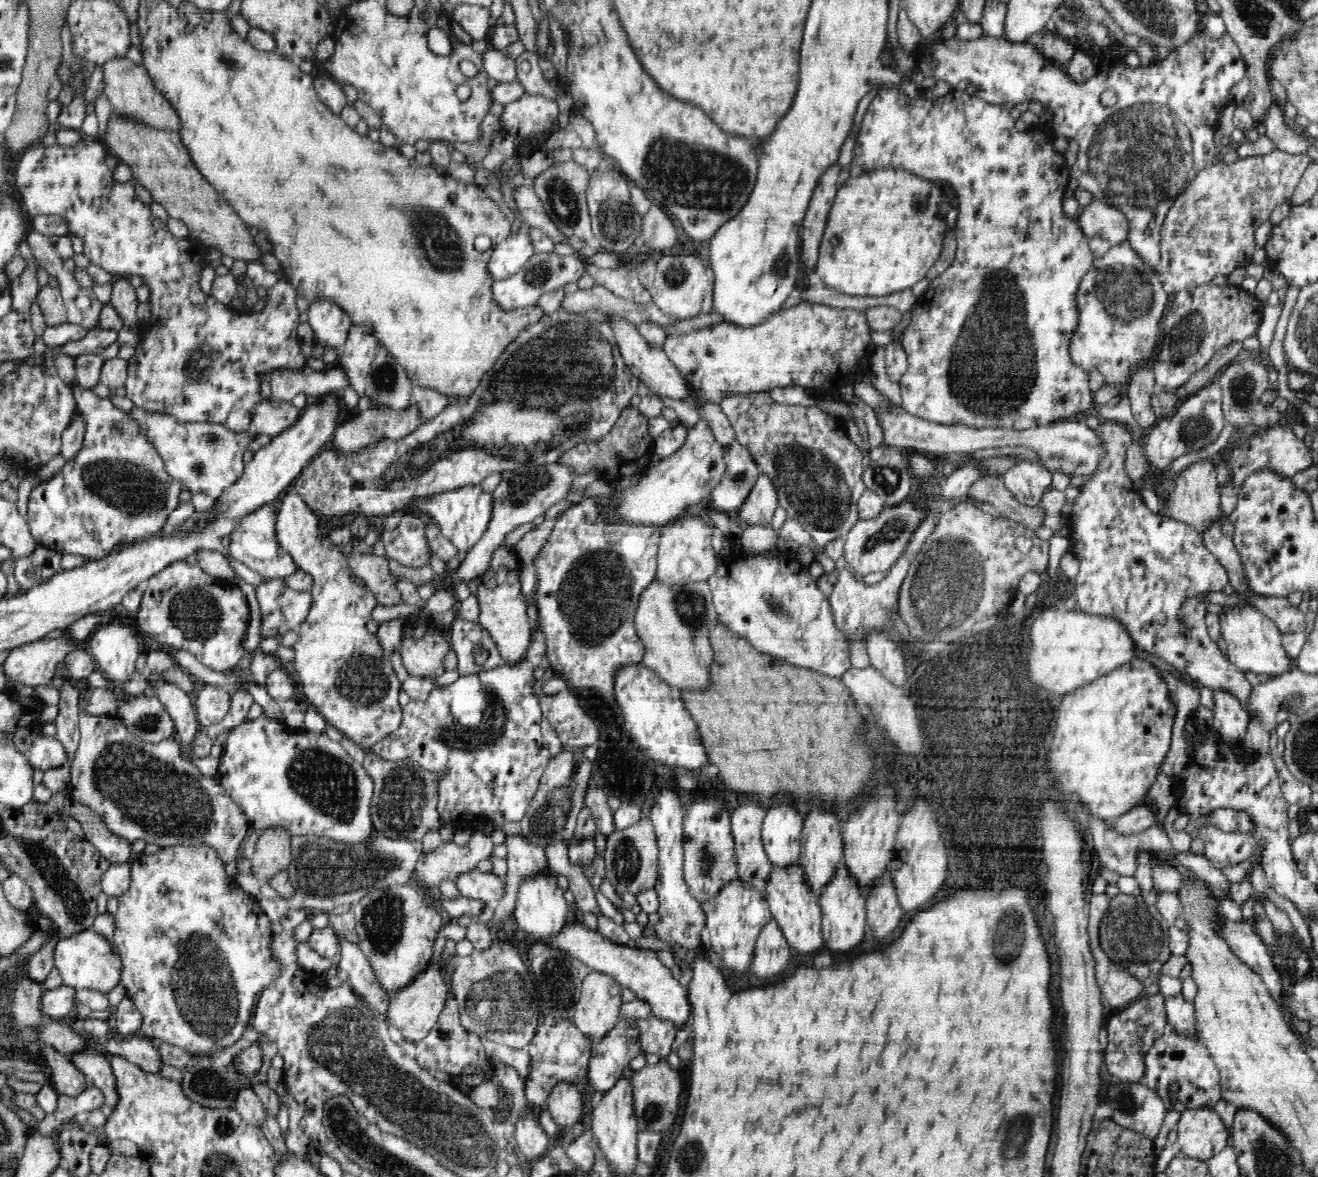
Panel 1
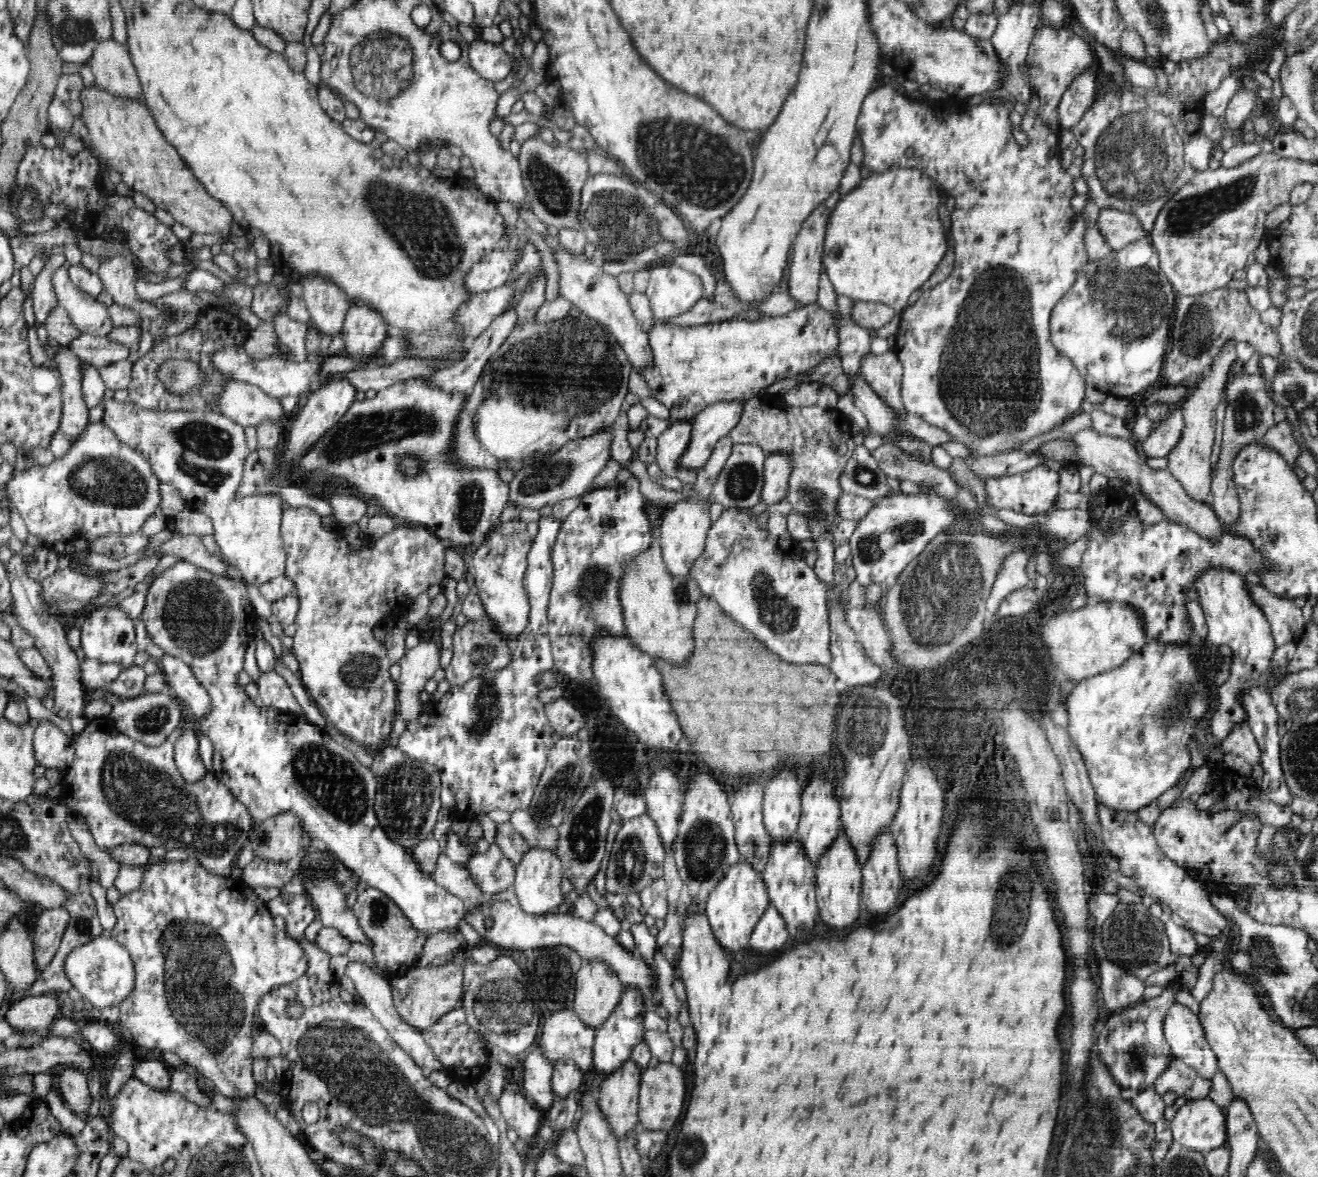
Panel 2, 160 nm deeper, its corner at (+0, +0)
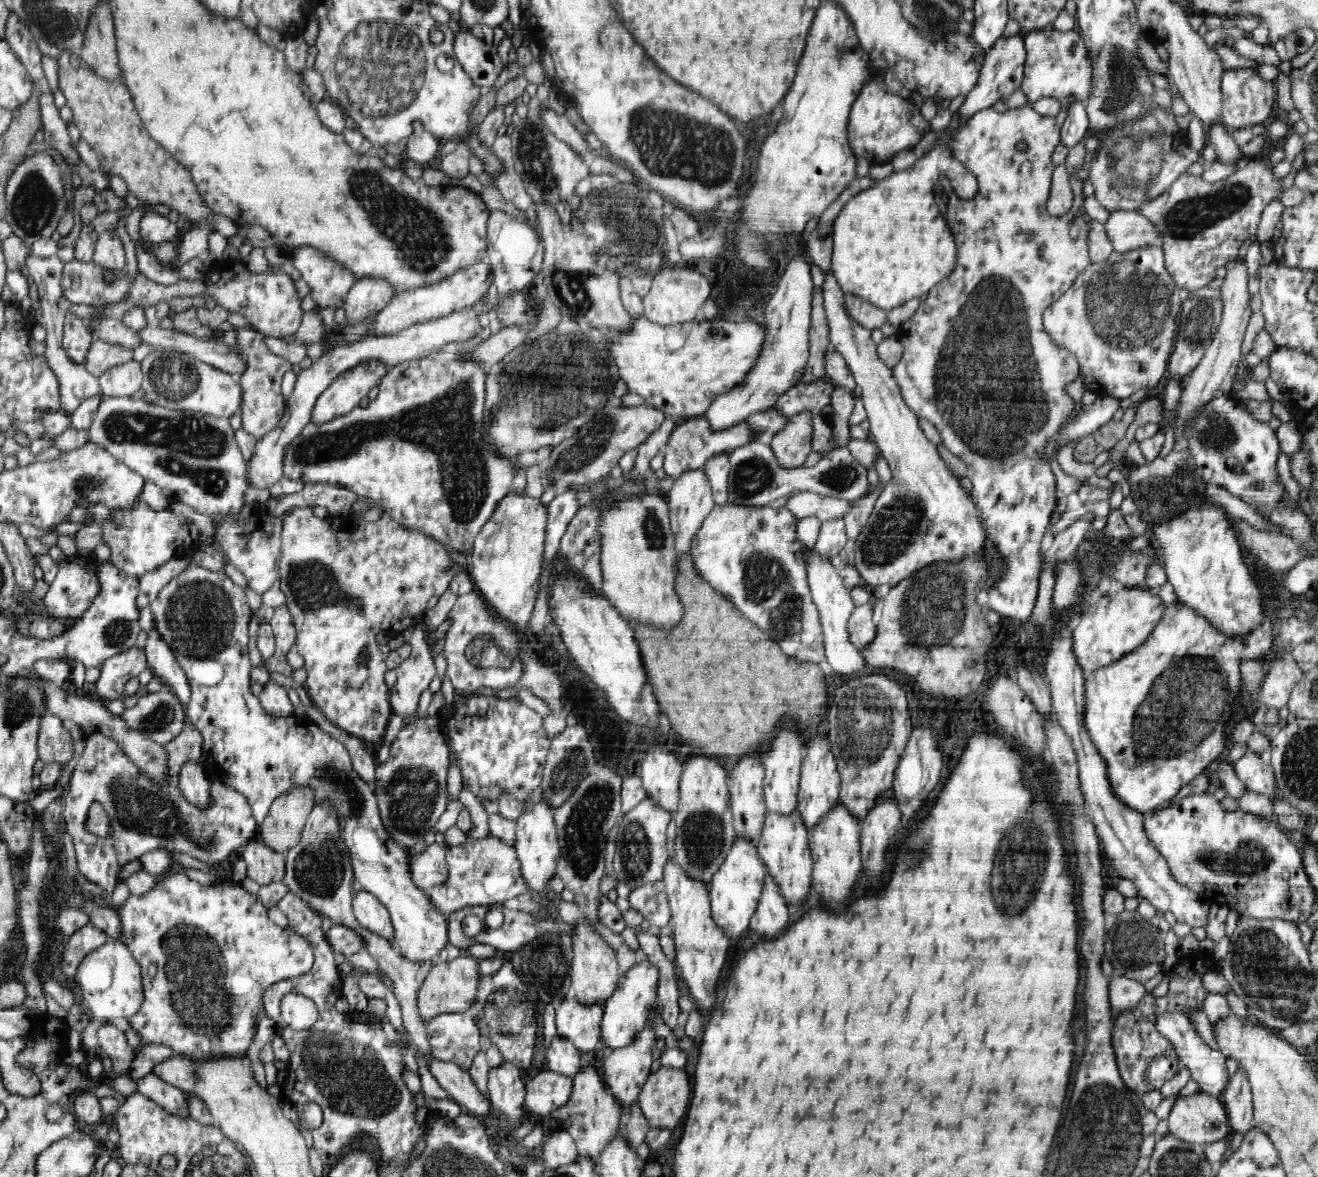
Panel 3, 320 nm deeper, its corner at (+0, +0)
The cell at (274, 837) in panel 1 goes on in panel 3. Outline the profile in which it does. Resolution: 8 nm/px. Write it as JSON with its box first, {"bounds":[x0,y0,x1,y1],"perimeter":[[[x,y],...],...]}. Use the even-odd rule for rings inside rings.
{"bounds":[257,787,314,853],"perimeter":[[[296,787],[271,804],[266,818],[259,823],[257,838],[276,852],[285,853],[299,843],[307,818],[314,807],[314,795],[308,787]]]}

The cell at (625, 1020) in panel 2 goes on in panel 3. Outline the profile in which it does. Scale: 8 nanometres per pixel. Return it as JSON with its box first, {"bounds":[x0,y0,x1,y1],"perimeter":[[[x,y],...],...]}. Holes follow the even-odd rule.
{"bounds":[602,956,660,1048],"perimeter":[[[647,956],[639,957],[638,961],[620,977],[616,990],[605,1000],[602,1024],[602,1038],[610,1048],[626,1048],[630,1046],[636,1035],[644,1030],[650,1010],[658,996],[658,974],[660,970]]]}

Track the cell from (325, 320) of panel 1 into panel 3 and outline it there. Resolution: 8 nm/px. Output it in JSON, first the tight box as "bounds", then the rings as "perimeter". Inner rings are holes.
{"bounds":[290,247,356,312],"perimeter":[[[298,247],[290,252],[290,258],[311,288],[318,312],[328,306],[336,310],[356,283],[352,271],[312,247]]]}

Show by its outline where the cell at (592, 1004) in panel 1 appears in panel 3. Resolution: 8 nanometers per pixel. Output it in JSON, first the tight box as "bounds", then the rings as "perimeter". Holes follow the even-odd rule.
{"bounds":[571,921,620,1005],"perimeter":[[[576,921],[575,935],[571,936],[572,960],[571,960],[571,988],[572,994],[584,1005],[604,1004],[605,1000],[616,990],[620,976],[618,975],[618,961],[616,953],[606,939],[588,923],[588,921]]]}

